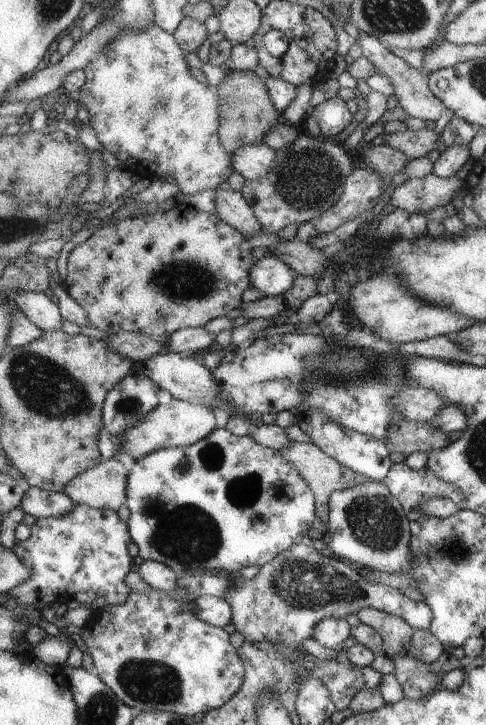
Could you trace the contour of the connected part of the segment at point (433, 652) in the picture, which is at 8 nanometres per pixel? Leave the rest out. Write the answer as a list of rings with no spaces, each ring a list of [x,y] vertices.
[[[362,608],[356,612],[356,616],[382,636],[383,650],[387,656],[414,656],[424,664],[432,664],[445,651],[437,636],[429,630],[414,628],[408,621],[402,620],[402,617],[376,608]]]

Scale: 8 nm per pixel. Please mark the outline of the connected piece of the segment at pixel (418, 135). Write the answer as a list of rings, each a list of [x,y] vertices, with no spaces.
[[[408,127],[402,132],[384,133],[383,136],[386,146],[402,152],[408,160],[426,157],[432,150],[442,147],[441,134],[427,127],[418,130]]]

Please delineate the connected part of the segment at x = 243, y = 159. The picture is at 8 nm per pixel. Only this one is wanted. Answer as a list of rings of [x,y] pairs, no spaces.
[[[256,140],[256,144],[244,144],[238,147],[232,157],[233,172],[245,180],[258,180],[266,176],[274,166],[274,149],[266,143]]]

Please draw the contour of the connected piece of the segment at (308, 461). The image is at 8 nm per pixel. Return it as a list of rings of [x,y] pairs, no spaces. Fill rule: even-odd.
[[[292,441],[292,444],[284,450],[277,450],[282,453],[286,460],[290,461],[302,475],[302,480],[306,480],[306,484],[313,489],[313,495],[317,496],[317,523],[314,524],[314,530],[320,530],[324,532],[324,526],[326,526],[326,516],[328,514],[330,496],[338,490],[346,490],[346,488],[356,487],[358,484],[365,484],[369,479],[366,476],[358,472],[354,472],[353,469],[346,468],[339,461],[334,460],[334,457],[328,456],[325,452],[322,452],[318,445],[313,445],[308,442]]]

